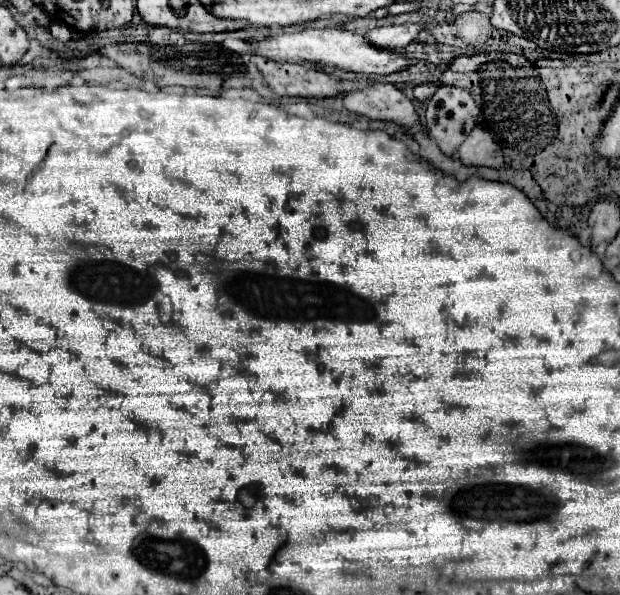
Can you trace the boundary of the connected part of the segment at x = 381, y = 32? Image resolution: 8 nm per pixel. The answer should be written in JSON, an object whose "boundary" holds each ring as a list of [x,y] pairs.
{"boundary":[[[392,25],[392,27],[376,27],[366,33],[366,39],[378,49],[402,51],[420,31],[420,25]]]}

